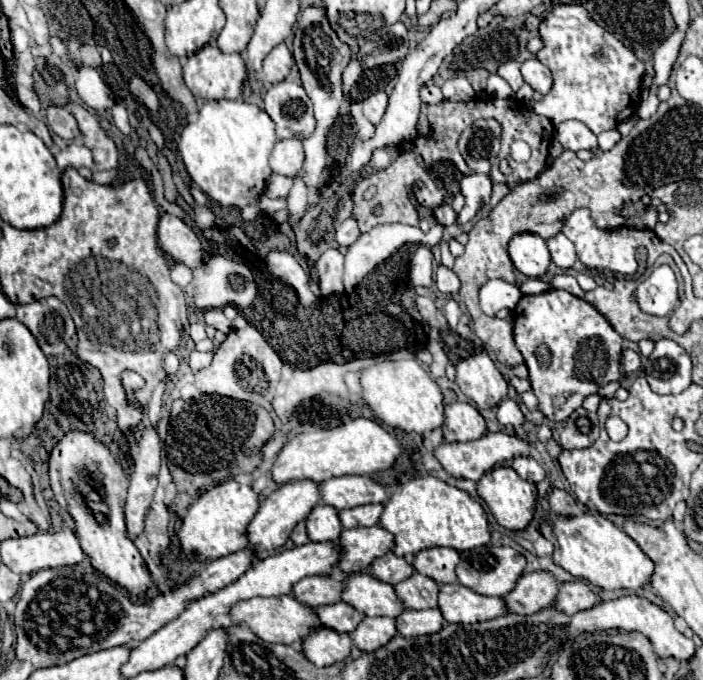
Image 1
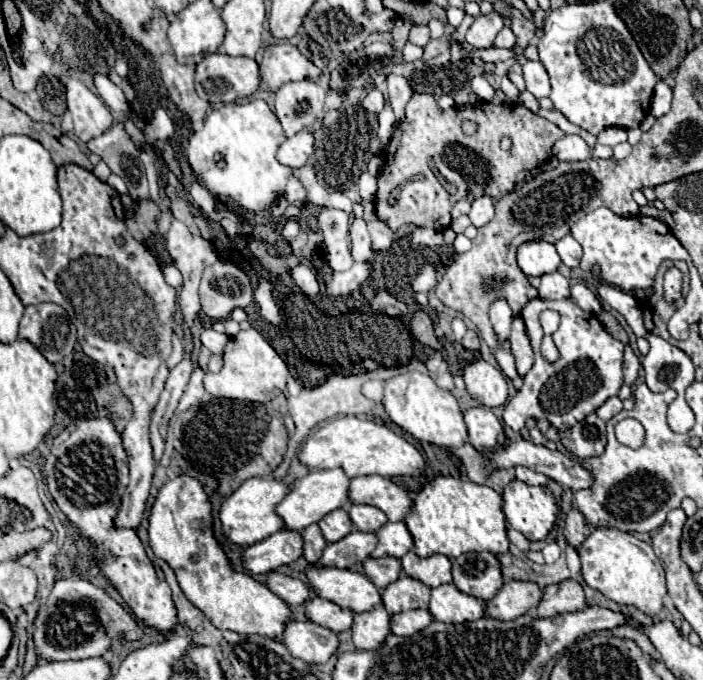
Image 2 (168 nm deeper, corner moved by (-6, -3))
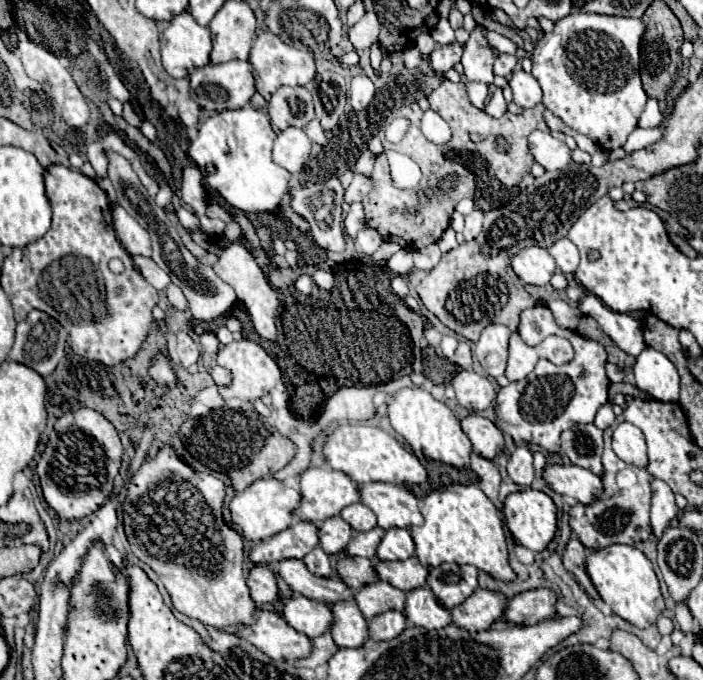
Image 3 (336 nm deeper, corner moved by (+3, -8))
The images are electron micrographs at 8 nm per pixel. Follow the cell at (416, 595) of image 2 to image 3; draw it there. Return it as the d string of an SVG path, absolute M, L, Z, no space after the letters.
M374 581L354 593L354 601L356 601L358 609L362 611L362 615L366 617L366 621L370 621L374 615L380 615L390 609L402 611L404 599L406 599L404 591L392 587L390 583L384 583L384 581Z

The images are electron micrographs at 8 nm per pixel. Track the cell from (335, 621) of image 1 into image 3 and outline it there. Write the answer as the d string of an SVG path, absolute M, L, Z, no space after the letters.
M296 595L284 603L284 619L296 631L308 637L318 637L328 631L332 623L332 613L320 601Z

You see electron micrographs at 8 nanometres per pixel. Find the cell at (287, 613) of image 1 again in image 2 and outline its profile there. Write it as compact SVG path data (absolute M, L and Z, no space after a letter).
M177 476L159 490L149 516L149 544L153 552L173 568L185 596L201 608L219 630L259 634L265 638L283 636L291 620L289 606L251 576L233 572L225 552L213 538L211 504L195 478Z

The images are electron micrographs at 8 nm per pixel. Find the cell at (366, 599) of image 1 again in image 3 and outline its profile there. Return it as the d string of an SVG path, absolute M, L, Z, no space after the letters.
M282 559L276 565L278 575L288 583L294 593L300 593L308 599L338 603L352 599L352 589L348 589L340 579L322 579L308 571L302 559Z

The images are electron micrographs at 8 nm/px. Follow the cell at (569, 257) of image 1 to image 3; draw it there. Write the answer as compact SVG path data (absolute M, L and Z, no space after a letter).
M566 237L558 239L558 241L548 249L548 253L556 259L558 269L560 269L562 273L566 273L566 275L568 275L568 273L574 273L576 267L578 267L578 263L580 263L578 247L576 247L570 239L566 239Z

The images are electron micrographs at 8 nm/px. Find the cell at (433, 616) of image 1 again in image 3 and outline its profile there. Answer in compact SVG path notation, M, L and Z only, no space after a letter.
M386 611L368 621L368 633L374 641L386 641L398 637L406 629L406 617L400 611Z

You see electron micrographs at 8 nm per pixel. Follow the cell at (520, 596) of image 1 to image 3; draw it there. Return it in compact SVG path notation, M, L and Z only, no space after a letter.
M476 589L462 605L450 611L452 623L466 631L484 631L488 629L506 607L506 597L502 593Z

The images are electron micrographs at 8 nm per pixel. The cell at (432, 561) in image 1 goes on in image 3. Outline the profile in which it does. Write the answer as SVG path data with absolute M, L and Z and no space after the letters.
M410 557L406 561L376 561L374 571L380 581L386 581L392 587L398 587L400 591L422 587L426 585L428 577L428 569L420 565L416 557Z

